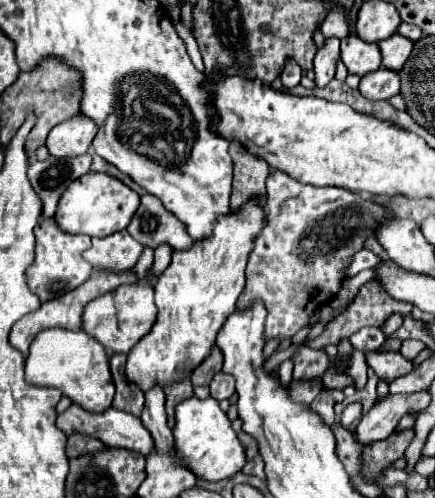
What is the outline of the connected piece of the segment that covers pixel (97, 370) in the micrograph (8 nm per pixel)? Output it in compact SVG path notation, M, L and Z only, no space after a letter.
M47 328L41 330L31 342L29 356L25 360L25 380L33 386L59 388L71 402L81 404L87 412L105 412L111 406L115 388L109 372L109 358L105 348L97 344L91 336L77 330L65 328Z

